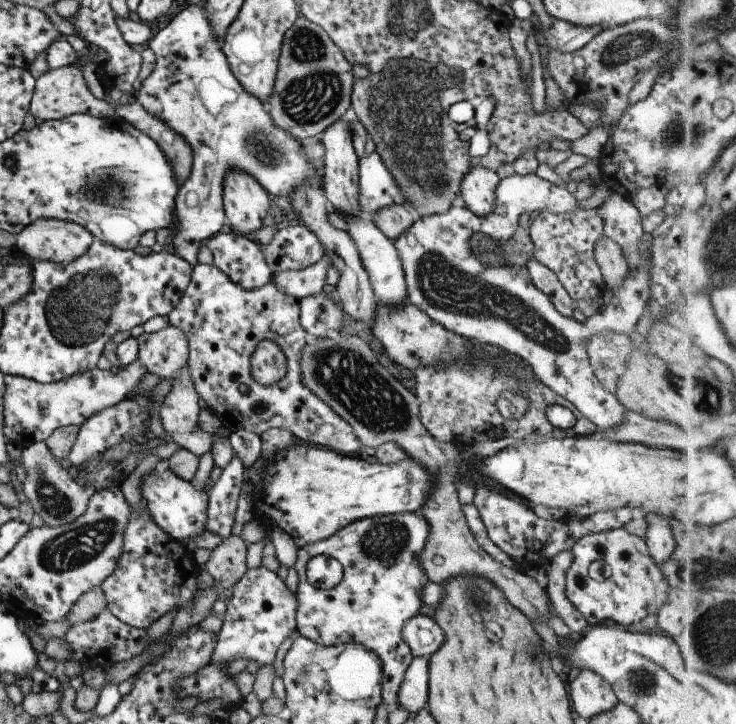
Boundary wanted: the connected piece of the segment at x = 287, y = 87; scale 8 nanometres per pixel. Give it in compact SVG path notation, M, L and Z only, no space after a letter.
M303 16L285 30L281 41L274 88L265 107L281 131L297 140L313 138L349 108L354 80L351 65L327 33Z

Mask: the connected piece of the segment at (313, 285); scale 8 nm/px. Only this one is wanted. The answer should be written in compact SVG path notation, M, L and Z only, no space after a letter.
M323 255L315 264L305 269L272 273L272 283L283 293L299 300L301 297L321 293L326 284L325 271L330 265Z

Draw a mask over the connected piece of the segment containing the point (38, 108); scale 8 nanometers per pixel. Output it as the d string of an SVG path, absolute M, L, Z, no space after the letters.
M73 65L49 69L34 80L28 112L33 115L33 118L42 120L42 122L62 119L75 113L106 118L108 121L115 118L113 107L104 100L94 98L89 93L85 81L83 81L81 70L73 67Z

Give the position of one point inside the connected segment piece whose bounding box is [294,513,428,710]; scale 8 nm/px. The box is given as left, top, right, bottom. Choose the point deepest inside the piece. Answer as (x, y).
(379, 590)

